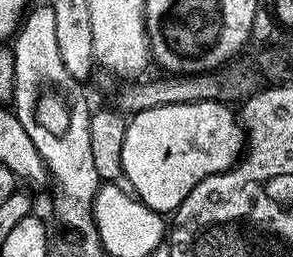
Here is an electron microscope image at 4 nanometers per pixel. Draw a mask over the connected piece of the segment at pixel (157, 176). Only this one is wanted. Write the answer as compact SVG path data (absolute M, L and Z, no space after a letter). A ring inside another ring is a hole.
M222 99L198 100L188 104L153 106L153 110L141 110L128 119L125 130L125 146L121 150L122 179L128 180L130 191L149 210L160 214L173 214L185 202L189 190L205 178L224 172L239 163L245 151L245 133L234 111L226 108Z

